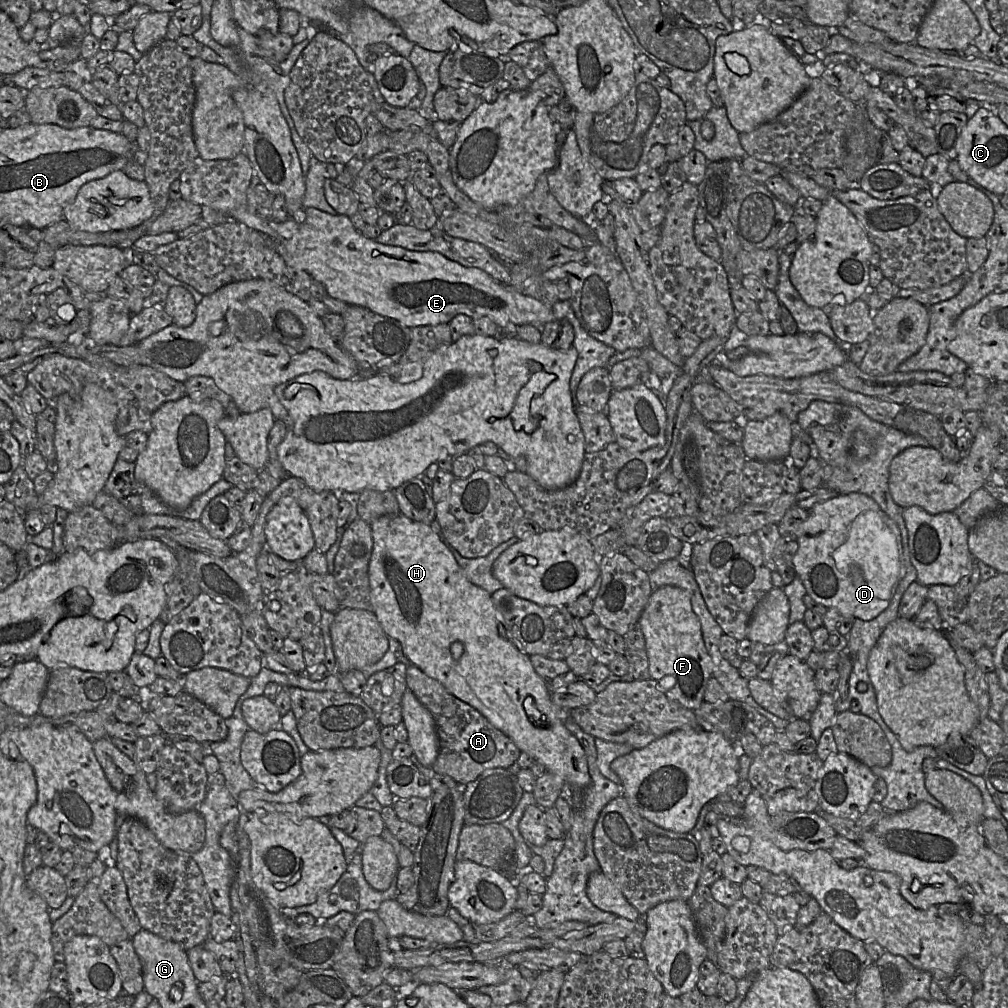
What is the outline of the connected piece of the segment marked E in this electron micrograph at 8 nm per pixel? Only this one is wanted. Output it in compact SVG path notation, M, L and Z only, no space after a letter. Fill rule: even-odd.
M310 207L303 210L305 220L298 223L297 230L290 237L277 239L277 249L289 267L305 271L314 281L323 285L330 297L349 306L366 308L381 316L395 319L409 328L448 324L460 314L473 320L488 317L497 326L511 322L517 326L530 324L539 329L555 320L551 305L508 289L481 269L462 266L437 252L410 251L380 244L356 230L351 217L348 216L331 215Z

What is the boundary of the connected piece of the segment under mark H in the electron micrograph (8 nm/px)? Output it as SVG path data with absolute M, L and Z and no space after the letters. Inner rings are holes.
M399 513L396 515L381 516L372 521L370 527L373 537L373 550L368 566L371 611L376 615L387 636L400 642L403 652L411 664L417 666L429 677L440 682L451 694L479 711L494 727L508 736L521 752L527 753L534 761L544 765L548 772L560 776L564 781L564 793L566 787L577 792L584 790L590 784L591 778L585 751L578 739L565 726L565 722L569 717L569 711L560 708L552 702L551 693L543 678L535 672L529 655L524 654L510 640L499 635L498 625L500 621L491 594L470 582L443 538L436 534L430 525L413 521ZM456 641L461 642L463 645L463 654L459 659L454 659L450 652L450 646ZM535 707L541 715L535 715Z

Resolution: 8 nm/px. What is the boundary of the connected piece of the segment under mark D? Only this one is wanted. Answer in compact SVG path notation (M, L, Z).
M862 493L839 494L834 498L815 504L809 510L809 516L800 527L800 535L797 542L799 548L793 558L792 566L796 575L801 579L807 594L817 603L822 604L826 608L835 608L846 617L857 618L863 621L870 621L876 618L889 607L900 581L906 575L907 568L905 567L905 559L903 556L902 538L897 524L871 497Z

